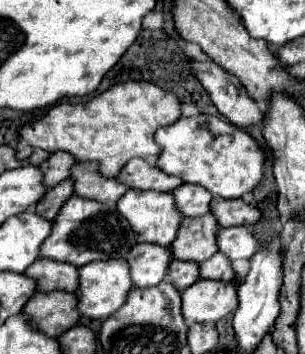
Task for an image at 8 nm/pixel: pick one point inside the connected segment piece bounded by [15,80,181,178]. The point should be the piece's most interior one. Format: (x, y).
(118, 125)

